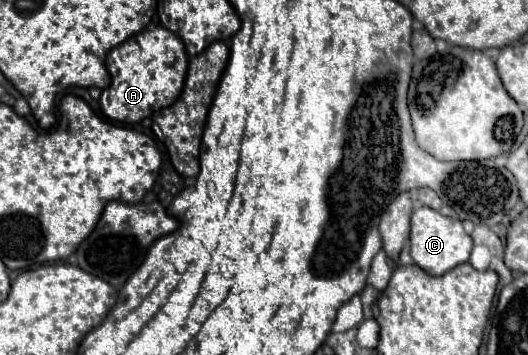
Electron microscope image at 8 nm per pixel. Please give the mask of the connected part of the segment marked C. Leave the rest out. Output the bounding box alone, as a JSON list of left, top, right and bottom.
[409,206,473,276]

